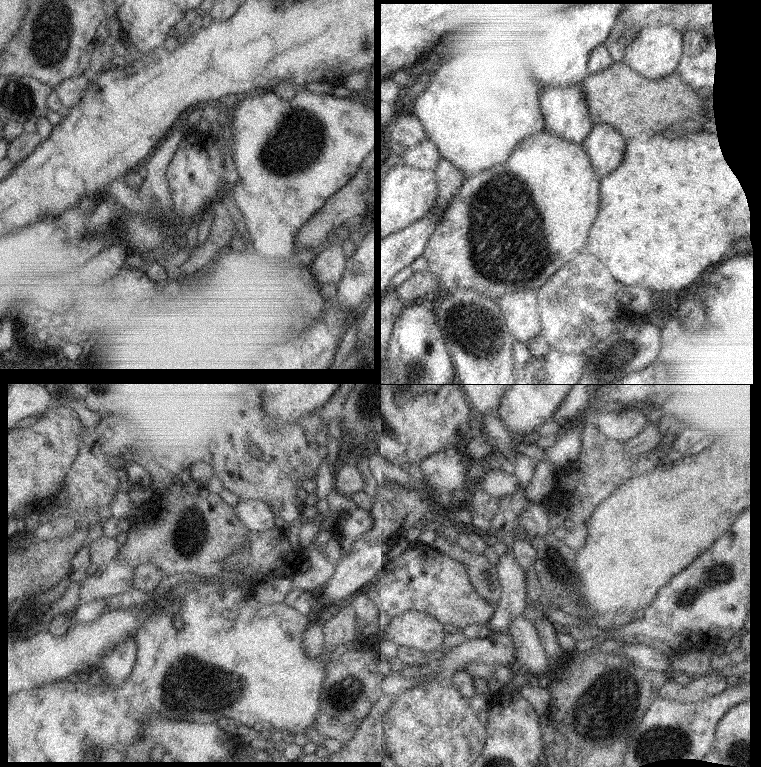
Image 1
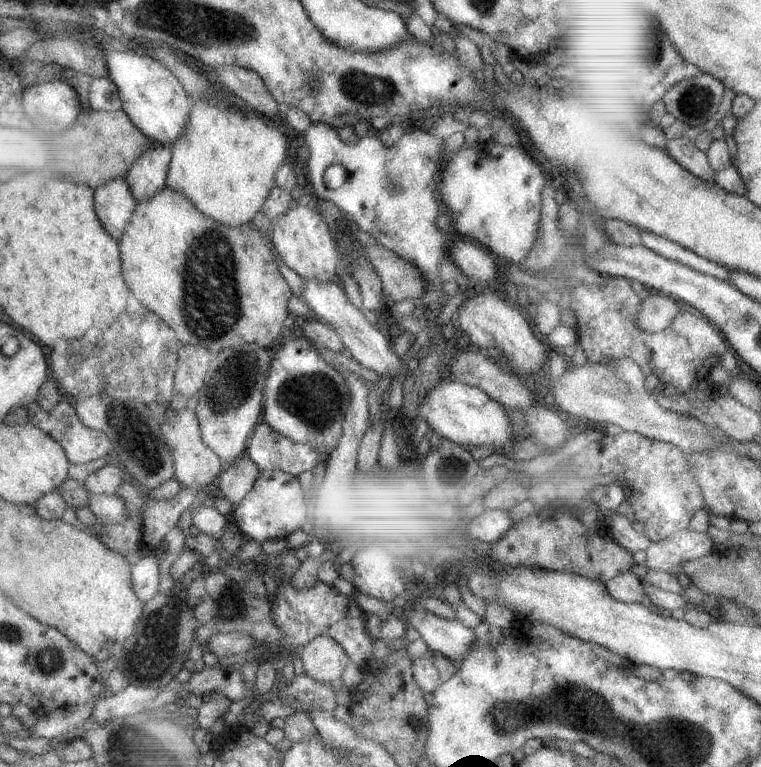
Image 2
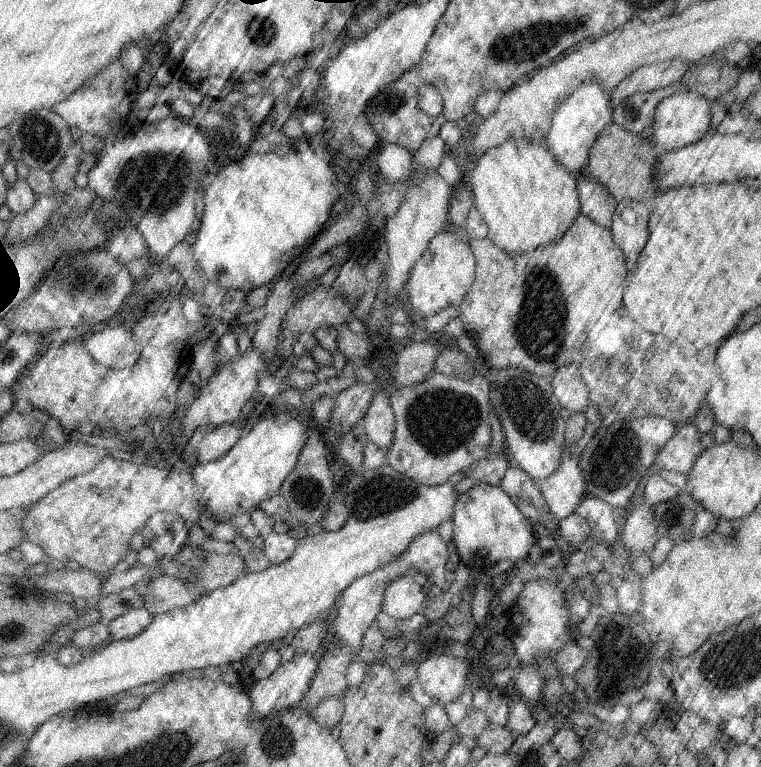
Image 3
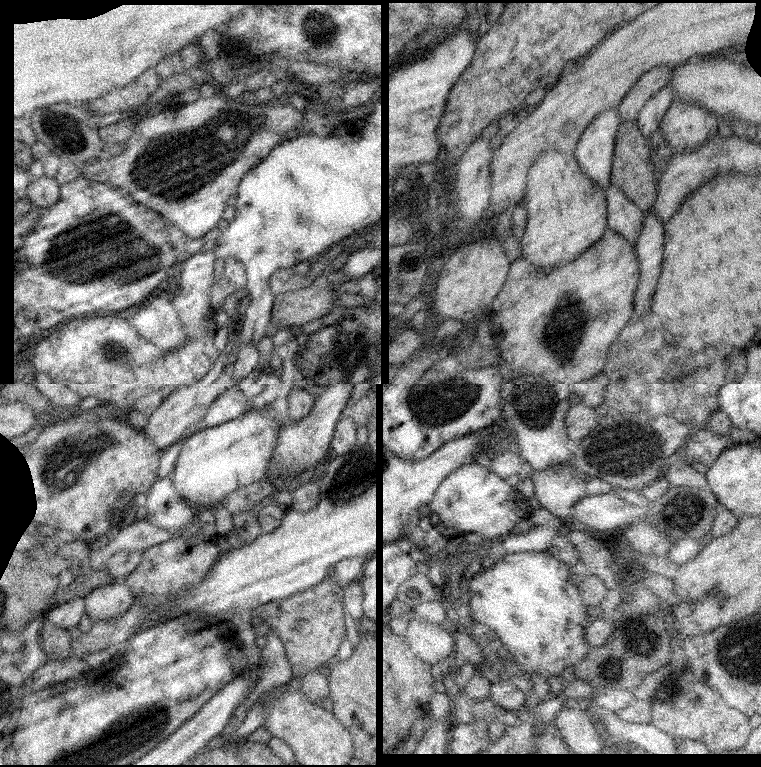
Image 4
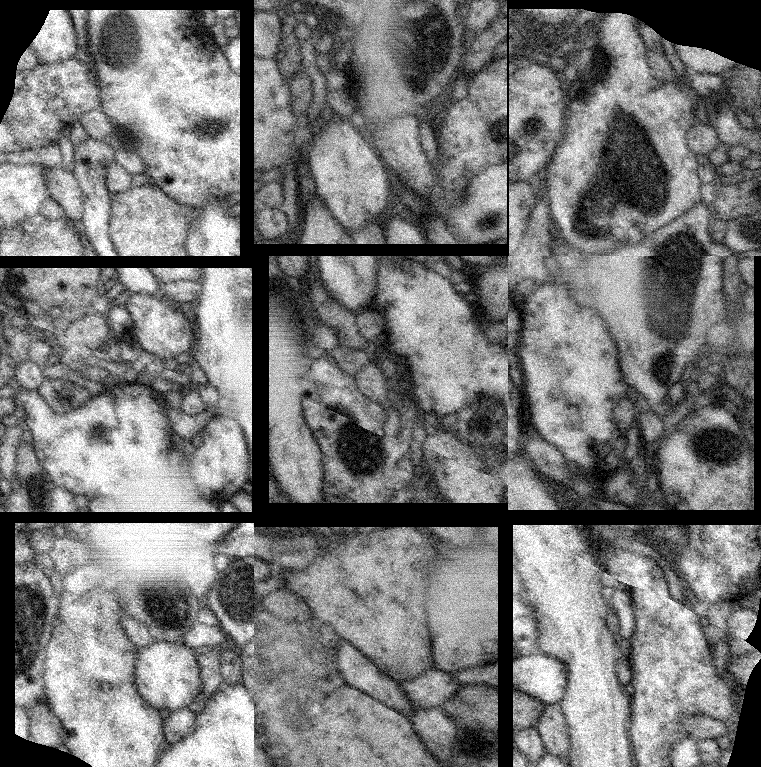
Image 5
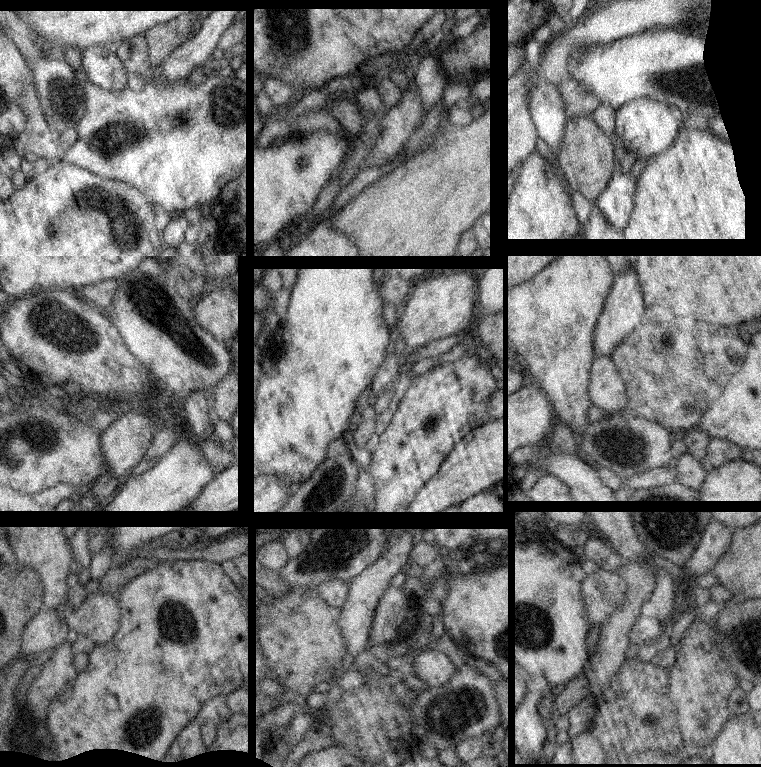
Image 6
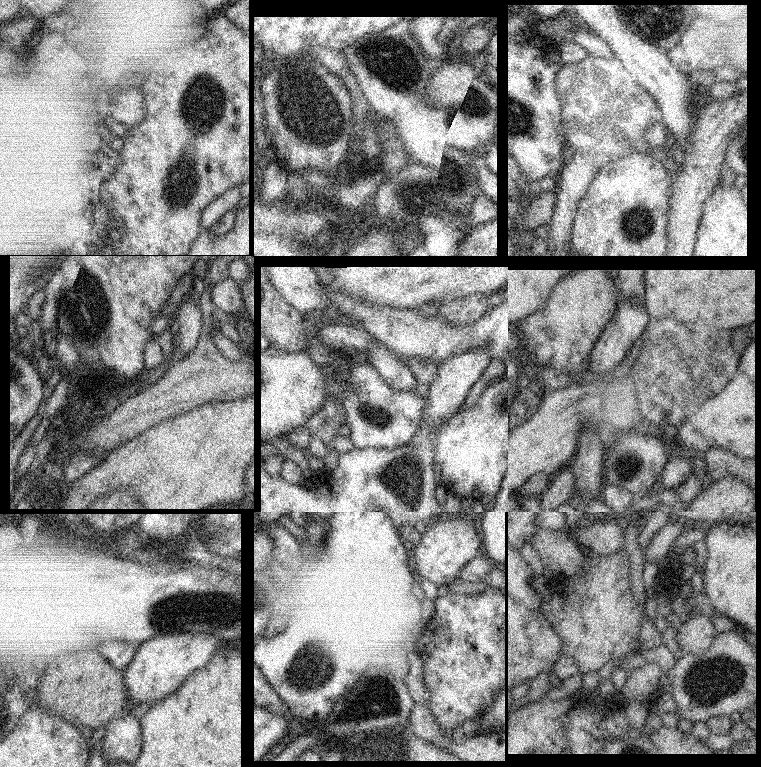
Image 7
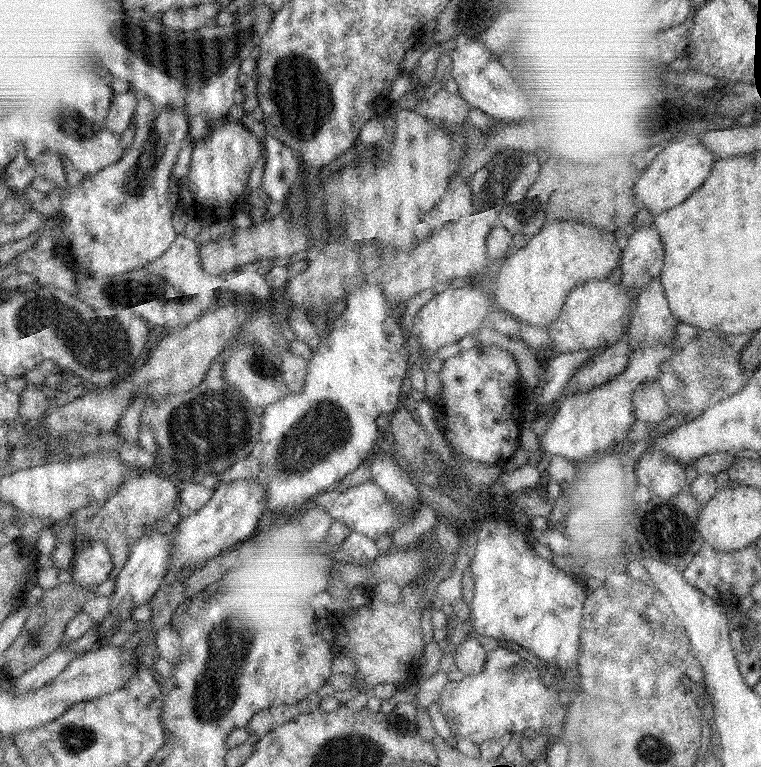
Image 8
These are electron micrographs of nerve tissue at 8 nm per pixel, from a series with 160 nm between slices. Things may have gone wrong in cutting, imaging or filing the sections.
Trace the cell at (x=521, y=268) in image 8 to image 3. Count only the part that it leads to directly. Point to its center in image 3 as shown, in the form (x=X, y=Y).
(x=527, y=199)

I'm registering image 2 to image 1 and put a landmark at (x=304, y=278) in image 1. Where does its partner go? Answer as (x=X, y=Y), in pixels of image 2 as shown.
(x=408, y=317)

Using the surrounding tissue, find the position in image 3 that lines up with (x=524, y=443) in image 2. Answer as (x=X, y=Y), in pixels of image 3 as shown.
(x=231, y=469)

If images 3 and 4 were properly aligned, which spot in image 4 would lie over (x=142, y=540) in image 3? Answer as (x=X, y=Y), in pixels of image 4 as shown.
(x=134, y=508)

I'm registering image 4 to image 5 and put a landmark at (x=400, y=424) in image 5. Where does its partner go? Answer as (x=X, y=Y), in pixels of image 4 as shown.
(x=427, y=353)

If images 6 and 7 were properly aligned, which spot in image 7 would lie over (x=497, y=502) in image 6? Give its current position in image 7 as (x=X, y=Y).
(x=519, y=506)

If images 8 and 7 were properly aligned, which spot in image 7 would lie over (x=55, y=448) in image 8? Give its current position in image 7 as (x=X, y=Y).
(x=263, y=228)

